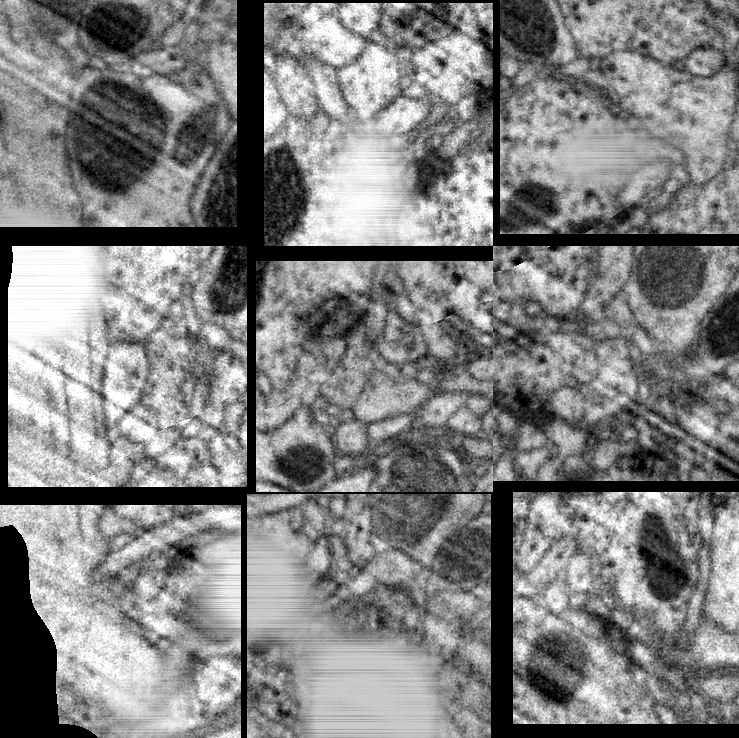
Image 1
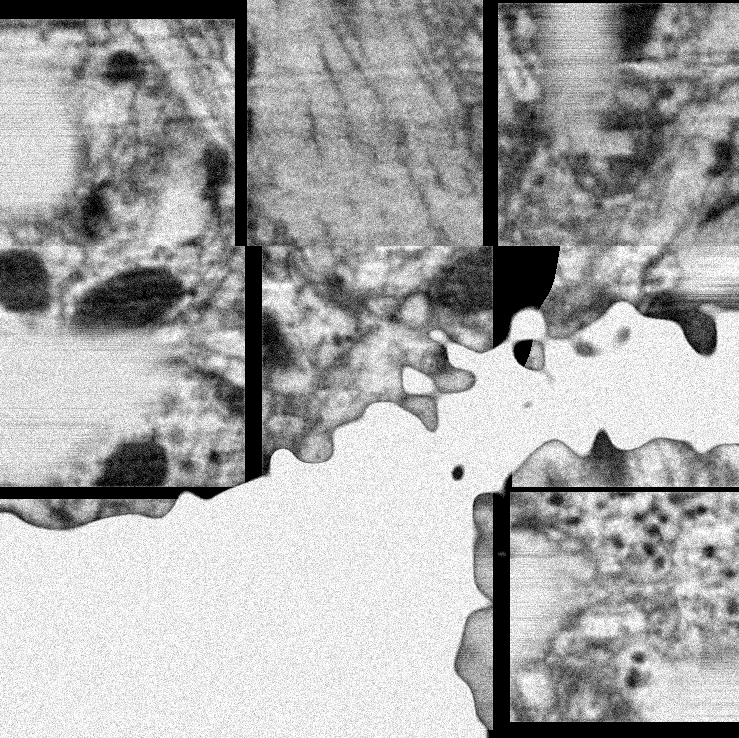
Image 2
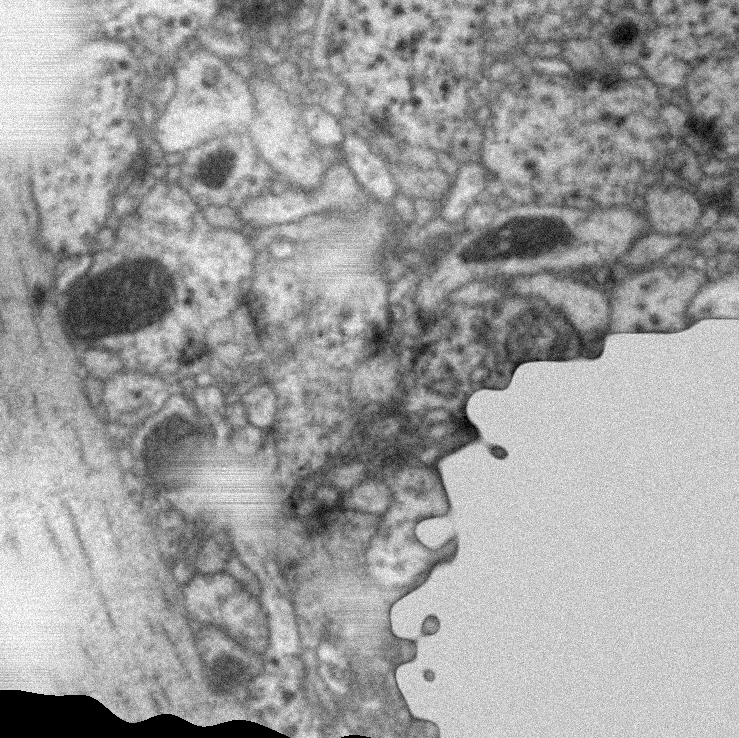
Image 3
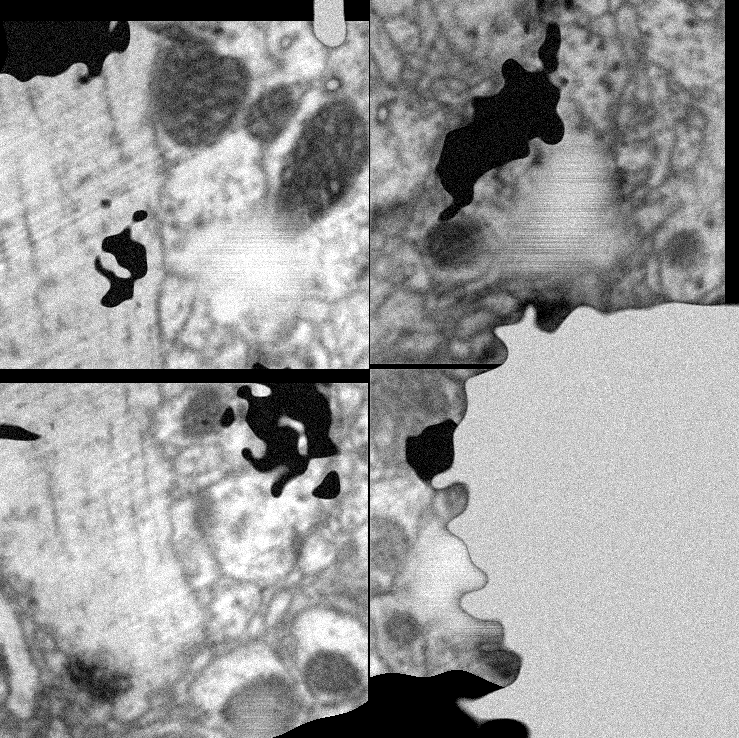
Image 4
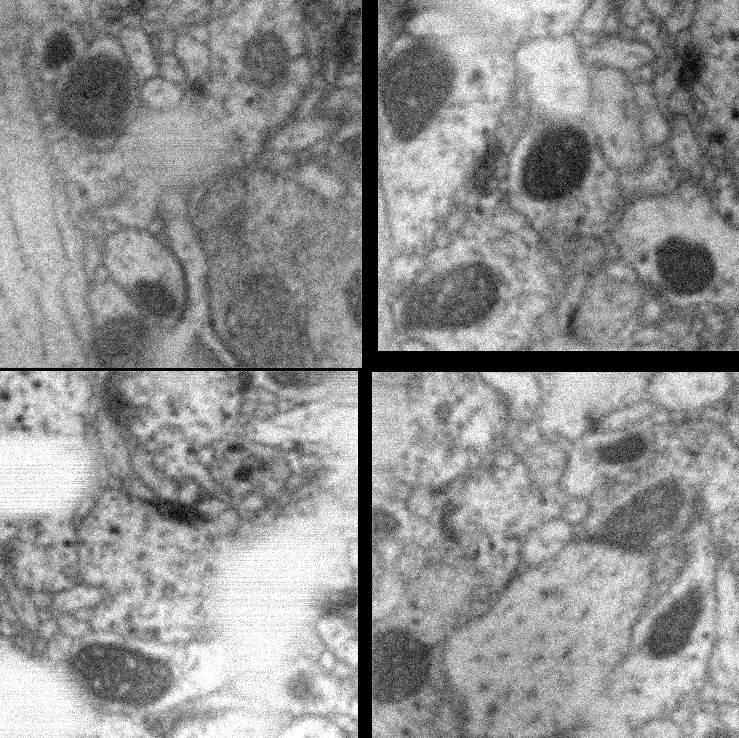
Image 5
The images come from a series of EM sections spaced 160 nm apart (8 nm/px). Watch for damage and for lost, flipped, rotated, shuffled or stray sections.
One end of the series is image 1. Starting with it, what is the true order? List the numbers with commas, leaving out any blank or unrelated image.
1, 4, 5, 3, 2

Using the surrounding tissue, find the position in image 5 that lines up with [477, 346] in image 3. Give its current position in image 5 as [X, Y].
[418, 398]

